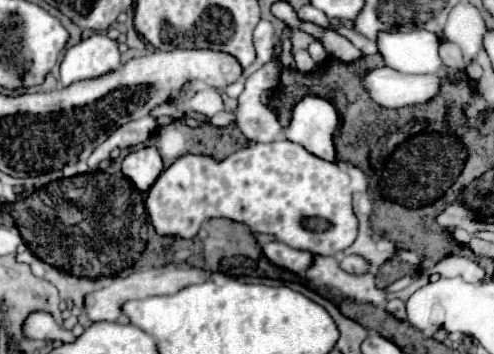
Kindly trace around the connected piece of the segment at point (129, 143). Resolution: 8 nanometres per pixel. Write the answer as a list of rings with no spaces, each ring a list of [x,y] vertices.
[[[144,117],[144,119],[138,119],[138,121],[130,121],[122,127],[118,127],[102,145],[93,151],[88,159],[88,166],[90,171],[96,171],[98,169],[98,163],[108,159],[110,153],[114,149],[128,149],[128,147],[136,147],[140,143],[144,143],[158,127],[158,121],[156,117]]]

